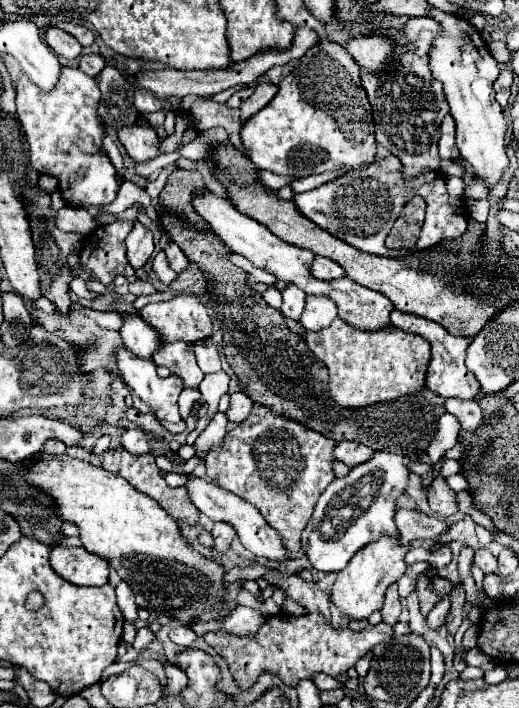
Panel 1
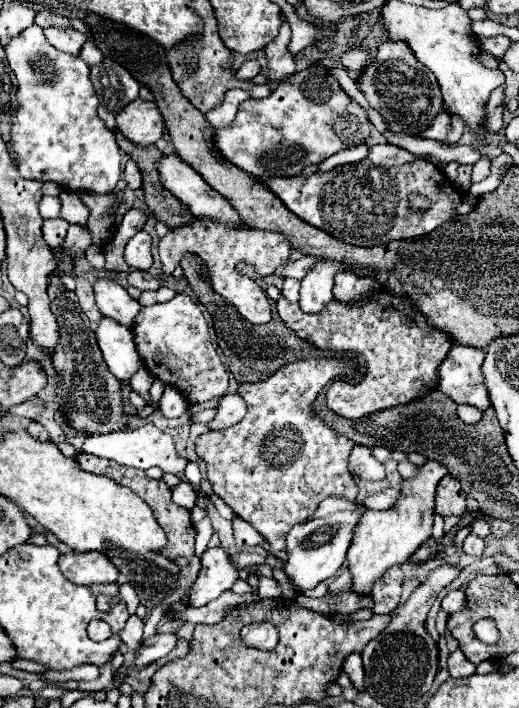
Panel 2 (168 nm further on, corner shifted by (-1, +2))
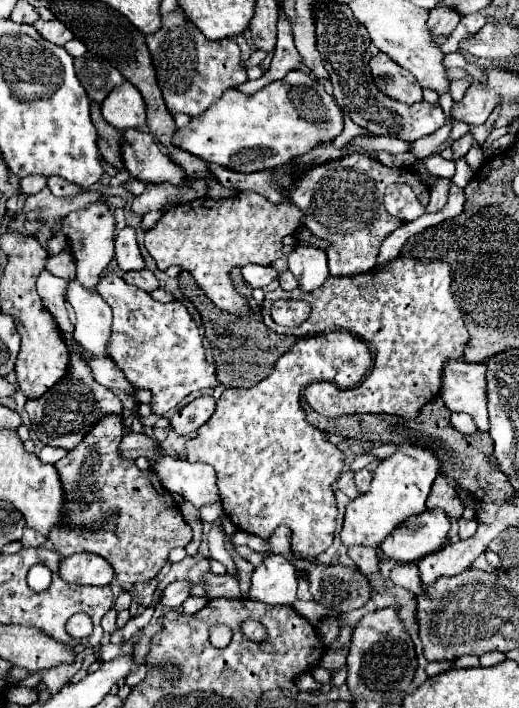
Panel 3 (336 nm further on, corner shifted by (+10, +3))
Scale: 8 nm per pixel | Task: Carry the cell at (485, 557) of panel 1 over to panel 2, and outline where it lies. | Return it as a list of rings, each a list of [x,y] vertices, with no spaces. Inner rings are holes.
[[[468,535],[464,539],[464,551],[466,551],[466,555],[482,557],[482,553],[484,553],[484,541],[480,537],[476,537],[476,535]]]

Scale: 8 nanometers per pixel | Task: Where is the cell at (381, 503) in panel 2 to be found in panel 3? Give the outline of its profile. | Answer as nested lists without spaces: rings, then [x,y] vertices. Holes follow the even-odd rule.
[[[343,472],[337,480],[337,488],[347,494],[351,500],[357,498],[357,488],[355,488],[355,482],[353,482],[353,472]]]

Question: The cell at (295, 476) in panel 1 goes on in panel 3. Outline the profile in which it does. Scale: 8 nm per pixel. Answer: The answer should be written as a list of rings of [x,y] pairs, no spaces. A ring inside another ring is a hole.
[[[345,330],[323,332],[309,338],[299,338],[295,346],[277,360],[273,372],[257,386],[227,388],[221,394],[215,414],[197,430],[195,438],[187,440],[187,460],[205,462],[215,468],[223,510],[239,530],[267,540],[279,524],[285,524],[293,532],[295,546],[313,544],[313,558],[331,546],[337,516],[333,482],[343,472],[345,456],[341,450],[337,450],[337,446],[325,440],[321,430],[307,424],[305,412],[299,406],[299,398],[301,390],[317,380],[333,382],[339,388],[353,388],[363,380],[371,364],[373,354],[365,340]]]

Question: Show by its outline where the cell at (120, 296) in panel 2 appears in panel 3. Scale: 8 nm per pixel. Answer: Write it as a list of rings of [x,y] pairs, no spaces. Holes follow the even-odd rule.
[[[101,196],[87,208],[71,212],[63,220],[63,228],[61,228],[69,242],[75,264],[77,264],[77,280],[85,288],[95,288],[99,284],[101,272],[115,258],[115,216],[113,216],[111,208],[105,204],[105,200],[107,200],[107,196]]]

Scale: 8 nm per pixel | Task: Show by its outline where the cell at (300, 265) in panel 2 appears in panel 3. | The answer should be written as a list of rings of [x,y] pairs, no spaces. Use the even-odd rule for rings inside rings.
[[[249,264],[241,268],[241,274],[251,288],[265,288],[273,282],[273,278],[279,276],[271,266],[257,266],[257,264]]]

